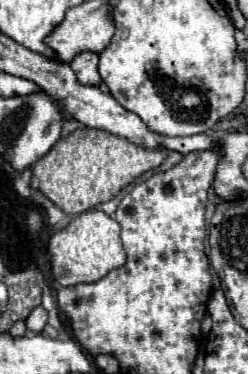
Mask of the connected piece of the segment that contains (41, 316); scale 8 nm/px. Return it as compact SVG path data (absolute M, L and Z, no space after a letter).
M37 306L31 314L29 314L29 318L25 320L27 322L27 328L31 330L31 332L41 332L43 330L43 326L47 324L47 310L43 308L43 306Z

